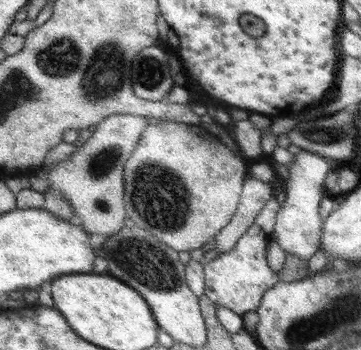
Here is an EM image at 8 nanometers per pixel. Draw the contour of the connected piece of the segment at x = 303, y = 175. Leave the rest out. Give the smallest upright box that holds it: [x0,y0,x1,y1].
[273,151,331,261]

